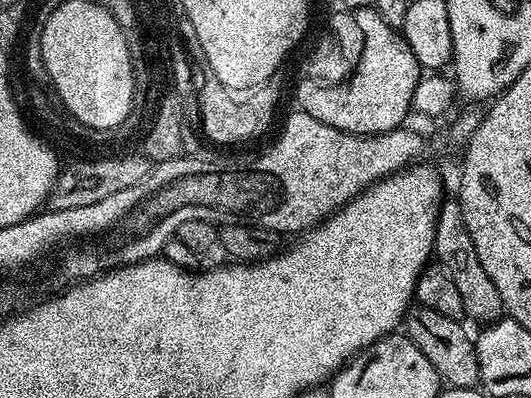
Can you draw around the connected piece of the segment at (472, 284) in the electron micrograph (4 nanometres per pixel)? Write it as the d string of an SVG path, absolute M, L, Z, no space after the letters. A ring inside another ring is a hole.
M448 199L441 204L432 247L435 260L446 271L446 275L450 275L454 288L460 294L464 317L467 320L480 321L481 326L501 320L505 316L502 295L498 295L498 287L494 287L494 282L490 275L486 275L486 270L478 259L478 251L474 251L474 239L470 239L470 231L466 227L459 200Z

